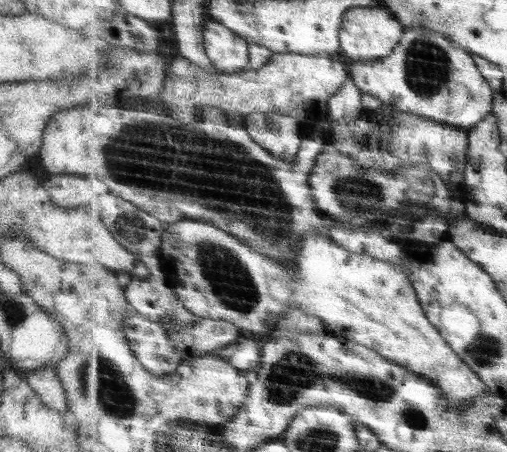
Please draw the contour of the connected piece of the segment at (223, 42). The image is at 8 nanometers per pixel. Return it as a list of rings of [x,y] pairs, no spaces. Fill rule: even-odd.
[[[209,19],[205,24],[206,51],[220,72],[242,73],[251,64],[249,41],[228,26]]]

